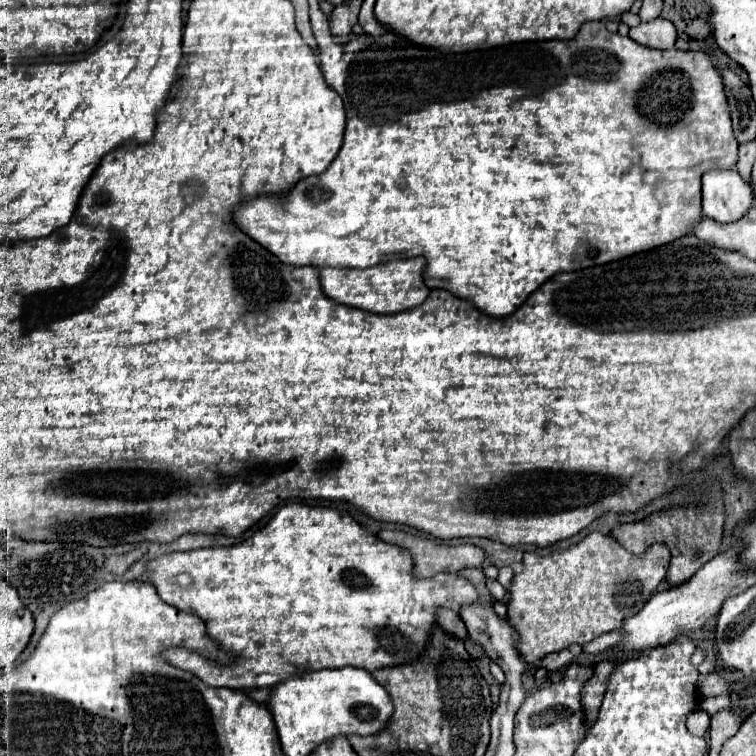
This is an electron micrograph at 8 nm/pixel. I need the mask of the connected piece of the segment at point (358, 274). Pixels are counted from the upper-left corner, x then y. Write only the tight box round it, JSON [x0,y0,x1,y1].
[322,257,430,315]

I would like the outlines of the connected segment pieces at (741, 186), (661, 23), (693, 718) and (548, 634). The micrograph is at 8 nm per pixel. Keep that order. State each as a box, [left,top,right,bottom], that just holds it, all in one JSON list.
[[702,169,754,223],[630,19,676,49],[686,709,710,737],[508,531,670,663]]

